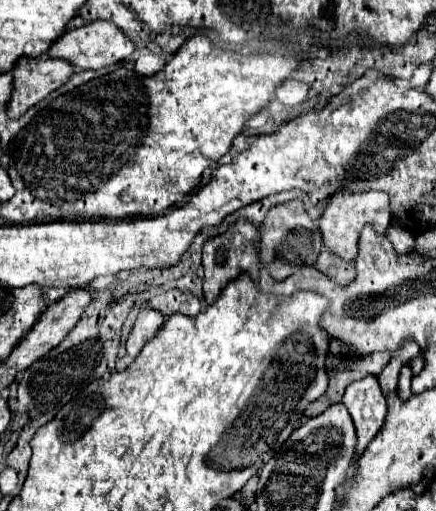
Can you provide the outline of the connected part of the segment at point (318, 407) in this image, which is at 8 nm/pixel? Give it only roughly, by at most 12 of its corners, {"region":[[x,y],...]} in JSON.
{"region":[[331,337],[325,361],[329,387],[303,415],[341,403],[349,383],[379,375],[387,351],[365,355]]}

